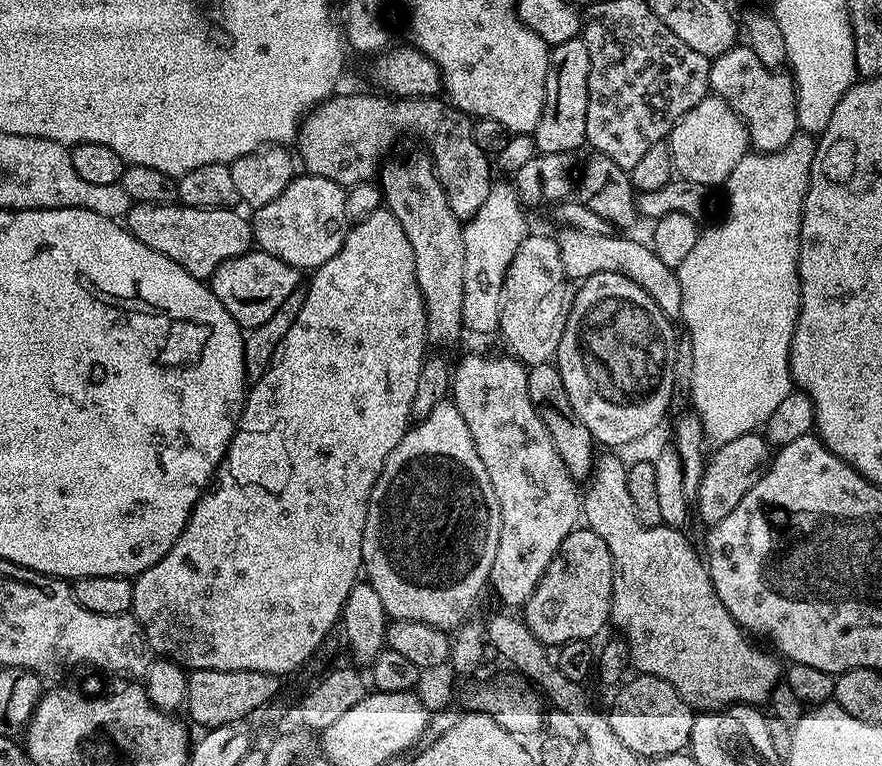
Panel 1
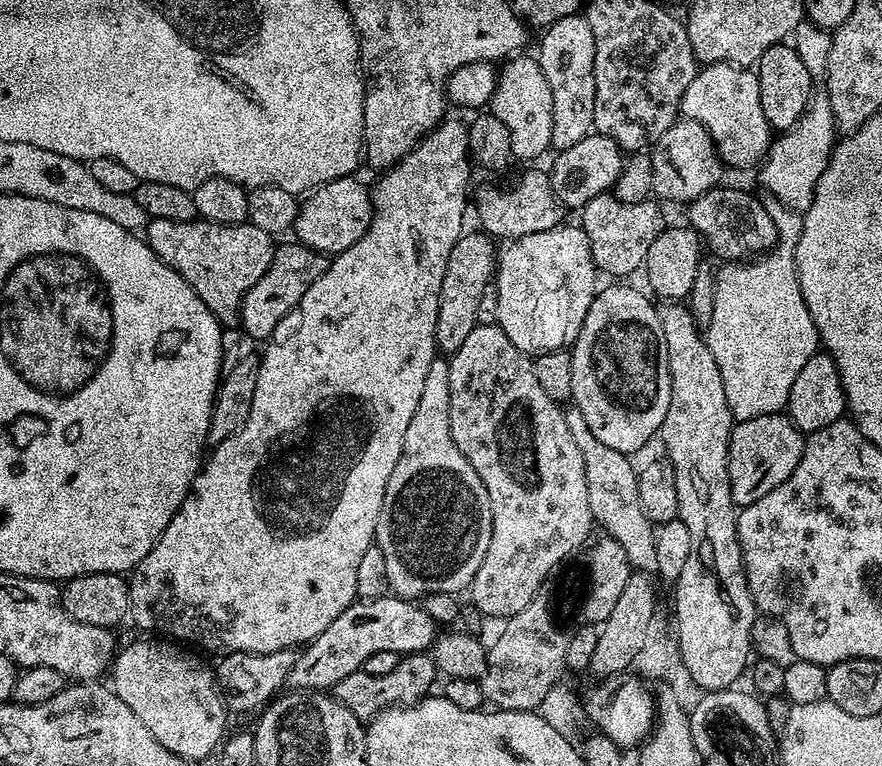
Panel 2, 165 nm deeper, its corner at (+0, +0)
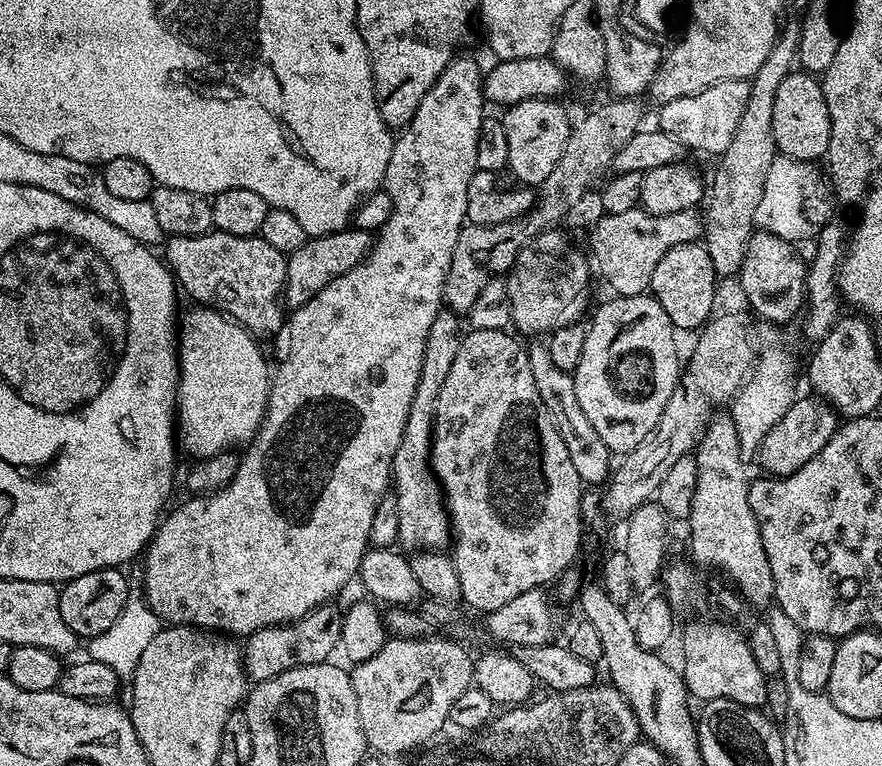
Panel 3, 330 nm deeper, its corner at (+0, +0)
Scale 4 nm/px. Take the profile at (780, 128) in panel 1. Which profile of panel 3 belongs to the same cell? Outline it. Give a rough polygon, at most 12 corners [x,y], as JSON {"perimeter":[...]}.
{"perimeter":[[718,82],[659,109],[659,131],[719,157],[750,83]]}

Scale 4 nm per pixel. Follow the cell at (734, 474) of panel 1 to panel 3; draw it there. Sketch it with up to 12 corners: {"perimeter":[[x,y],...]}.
{"perimeter":[[793,400],[762,438],[769,477],[789,476],[836,432],[827,400]]}

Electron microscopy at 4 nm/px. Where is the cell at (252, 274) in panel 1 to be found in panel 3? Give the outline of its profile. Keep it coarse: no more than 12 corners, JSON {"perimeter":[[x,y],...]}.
{"perimeter":[[355,226],[305,239],[286,256],[291,310],[354,270],[373,233]]}

